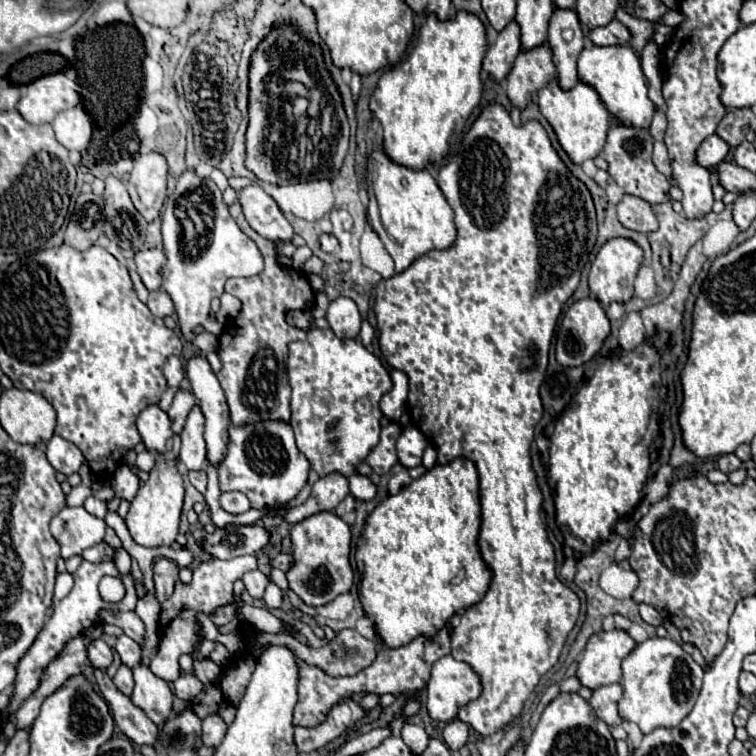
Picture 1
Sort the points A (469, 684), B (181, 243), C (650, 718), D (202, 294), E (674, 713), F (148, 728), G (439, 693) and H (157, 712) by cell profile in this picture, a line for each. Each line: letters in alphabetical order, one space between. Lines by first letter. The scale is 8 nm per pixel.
A G
B D
C E
F
H

